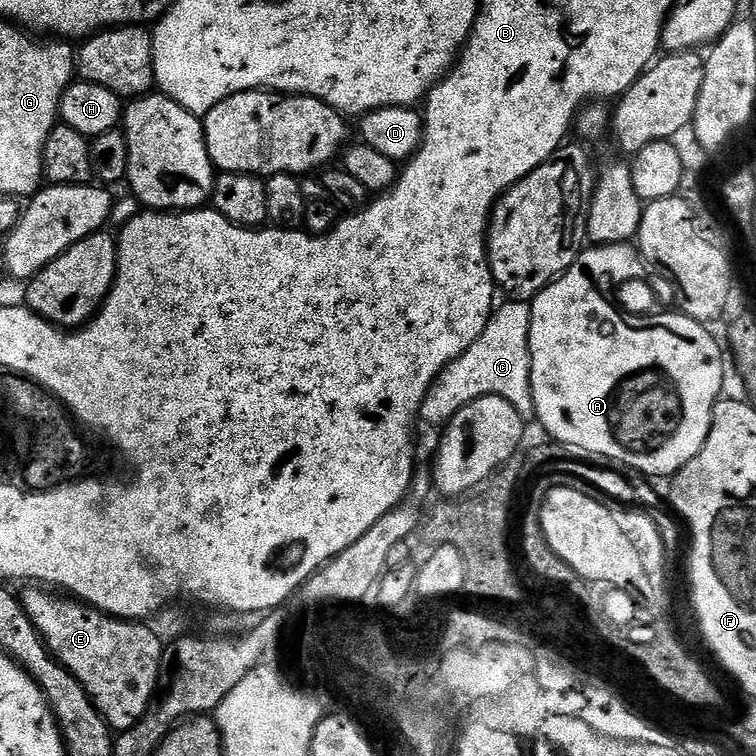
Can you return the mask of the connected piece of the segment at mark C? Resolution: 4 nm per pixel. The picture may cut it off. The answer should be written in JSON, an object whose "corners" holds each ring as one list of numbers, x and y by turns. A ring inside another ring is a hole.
{"corners":[[504,302,504,304,495,309,492,317,488,320,486,330,482,330,482,334,478,338,478,342,474,342,474,346,470,346,470,350,466,350,466,354,459,356,454,362,450,362,443,370,442,374,438,374,438,378,430,386,430,390,424,399,424,405,420,408,419,419,424,420,428,424,447,425,449,420,454,418,454,414,458,414,458,410,465,408,470,402,474,402,483,396,497,396,506,402,510,402,510,406,514,406,514,410,518,410,518,414,526,422,536,420,536,411,534,410,534,394,532,393,532,383,530,382,530,310,531,303,528,302]]}

